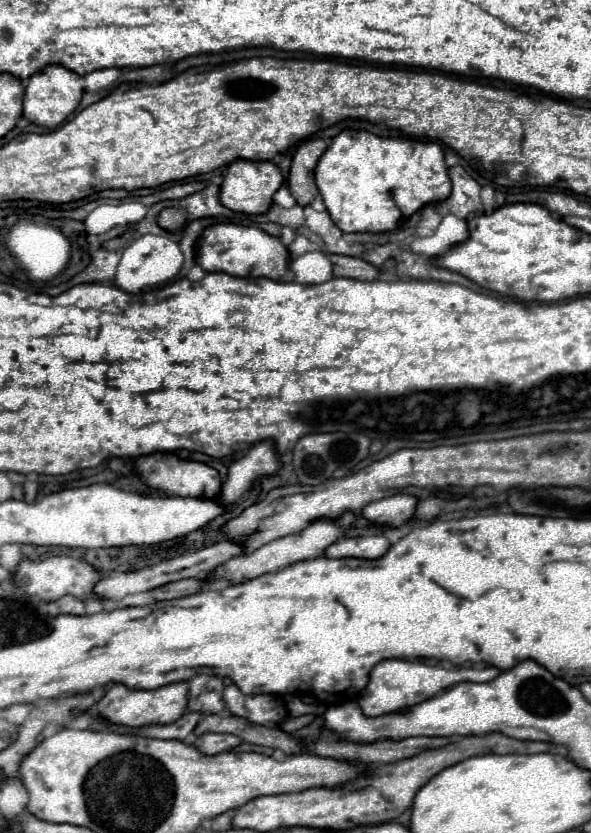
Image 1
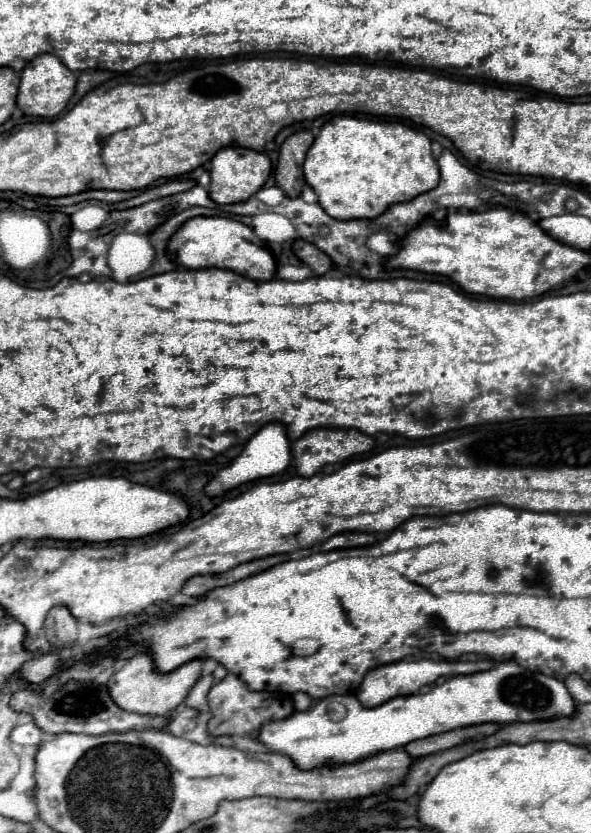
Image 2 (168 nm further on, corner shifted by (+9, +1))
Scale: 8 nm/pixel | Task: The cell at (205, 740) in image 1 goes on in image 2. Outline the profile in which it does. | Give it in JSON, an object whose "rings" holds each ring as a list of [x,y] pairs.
{"rings":[[[229,673],[223,681],[215,683],[207,695],[207,701],[209,701],[209,709],[211,709],[211,721],[209,721],[211,735],[257,737],[263,723],[275,721],[275,719],[285,719],[285,717],[295,713],[291,695],[269,693],[269,691],[251,691],[251,689],[247,689],[245,681],[235,677],[235,673]]]}

